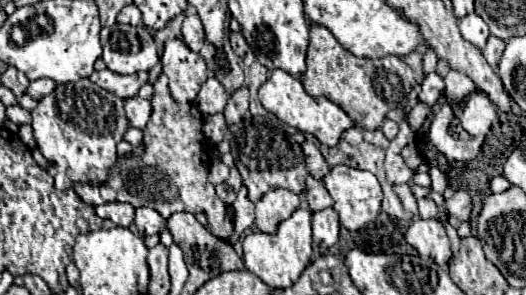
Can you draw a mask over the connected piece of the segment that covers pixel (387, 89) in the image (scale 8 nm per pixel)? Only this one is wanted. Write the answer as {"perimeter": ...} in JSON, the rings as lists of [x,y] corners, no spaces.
{"perimeter":[[[322,25],[310,27],[306,65],[308,69],[302,75],[302,85],[306,93],[312,97],[328,97],[332,103],[336,103],[350,115],[356,127],[368,131],[380,129],[388,111],[406,107],[408,95],[412,91],[412,81],[414,81],[412,69],[400,57],[394,55],[382,59],[354,57]]]}

